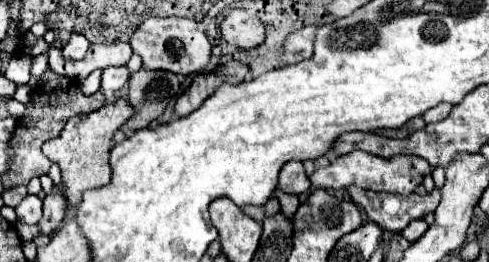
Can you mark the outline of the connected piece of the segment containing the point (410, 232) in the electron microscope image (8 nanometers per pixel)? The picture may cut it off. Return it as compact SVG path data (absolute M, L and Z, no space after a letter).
M417 219L417 221L409 223L409 227L405 227L405 231L401 231L401 235L403 235L407 241L415 243L415 241L427 231L427 227L429 227L429 225L427 225L423 219Z

